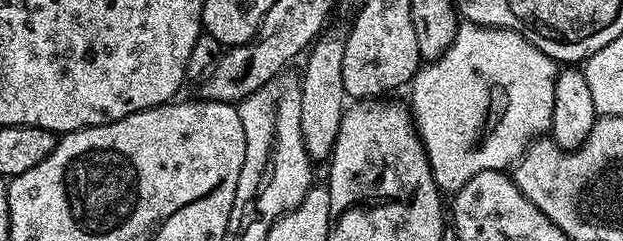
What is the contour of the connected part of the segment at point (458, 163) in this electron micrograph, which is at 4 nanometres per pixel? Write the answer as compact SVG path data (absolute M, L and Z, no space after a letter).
M463 21L456 32L456 40L435 62L426 62L414 76L414 81L409 83L410 102L408 109L414 116L414 124L418 127L418 134L422 137L422 146L426 150L426 158L430 162L430 171L434 177L434 183L438 186L439 191L453 196L458 193L472 176L480 172L489 170L505 171L513 167L514 163L521 158L523 152L528 149L535 138L545 135L550 128L552 120L552 108L554 107L554 97L556 96L556 80L560 73L559 63L550 58L540 48L536 48L524 36L520 36L511 30L501 30L495 26L477 26L475 22Z

